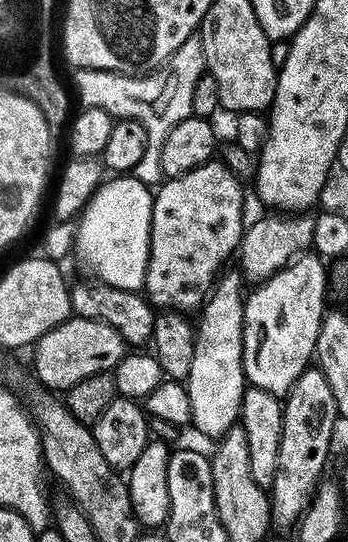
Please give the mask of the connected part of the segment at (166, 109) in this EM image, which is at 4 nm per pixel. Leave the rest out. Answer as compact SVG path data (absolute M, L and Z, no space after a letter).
M199 37L187 39L171 57L163 68L158 71L150 71L142 75L122 75L119 71L95 71L89 67L79 68L76 74L76 91L74 87L74 95L81 99L81 104L88 108L98 108L111 115L116 119L133 119L142 125L146 125L146 133L148 134L148 144L146 145L146 153L142 153L142 161L138 161L134 178L149 185L156 185L161 182L160 174L160 154L162 153L162 141L166 141L166 133L170 133L170 129L174 129L174 125L178 125L178 121L182 121L188 115L192 114L192 98L194 97L194 85L198 85L198 81L206 73L204 66L204 58L202 57L202 41Z

